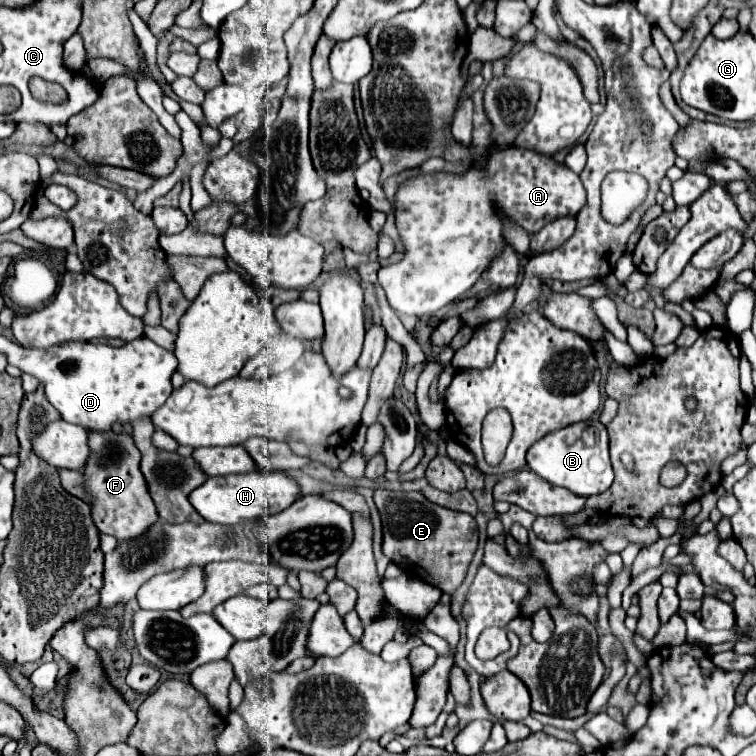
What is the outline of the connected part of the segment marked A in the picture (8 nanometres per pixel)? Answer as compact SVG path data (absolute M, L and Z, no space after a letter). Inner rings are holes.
M510 147L492 155L484 169L470 169L464 175L432 173L420 175L404 183L396 193L396 227L406 245L406 255L400 263L380 267L378 283L386 291L388 303L402 315L430 317L438 309L446 307L460 295L464 295L480 277L480 273L490 265L490 261L502 251L506 239L502 235L502 223L496 213L496 205L516 219L530 235L540 231L546 223L562 215L576 215L586 203L586 191L580 177L566 165L556 163L536 151L522 151Z

